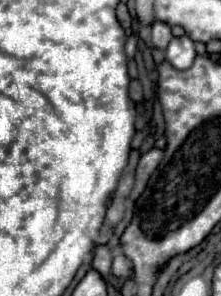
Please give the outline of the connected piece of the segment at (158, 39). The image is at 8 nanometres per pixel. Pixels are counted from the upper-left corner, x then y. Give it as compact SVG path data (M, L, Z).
M155 21L153 25L151 25L151 37L153 37L153 45L157 47L157 49L167 49L167 43L171 41L171 27L167 25L167 23L159 23L159 21Z

